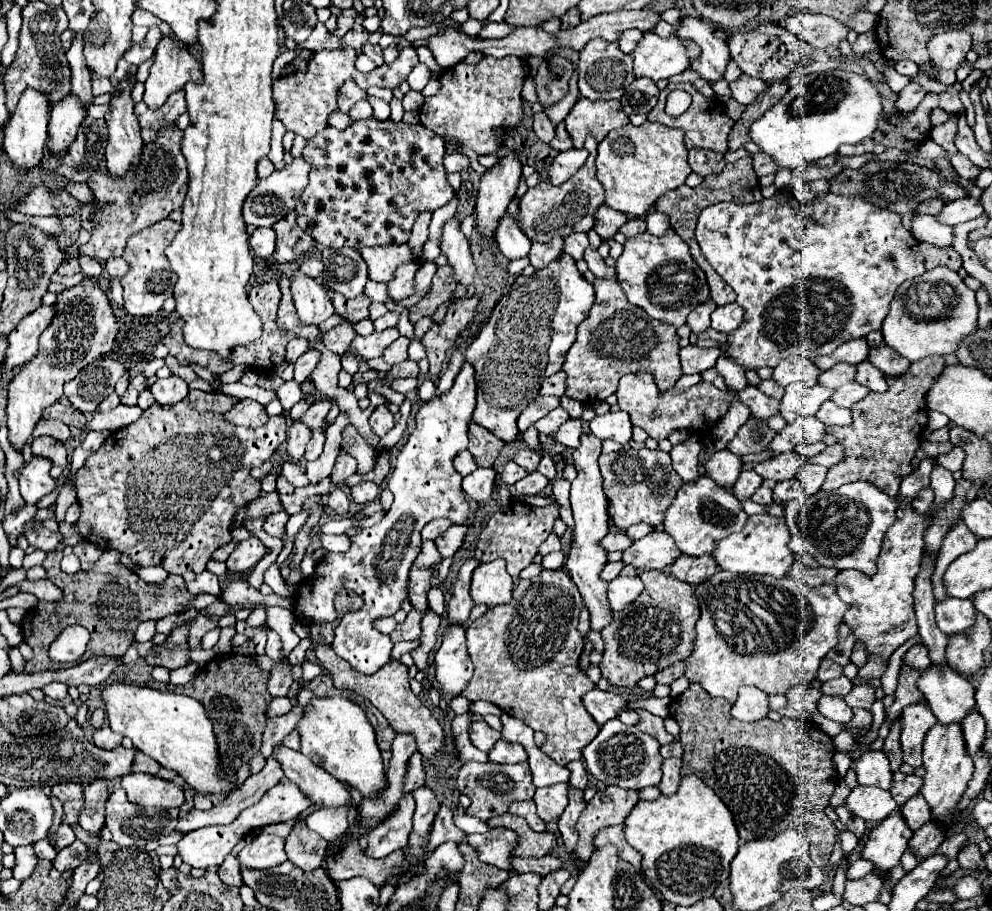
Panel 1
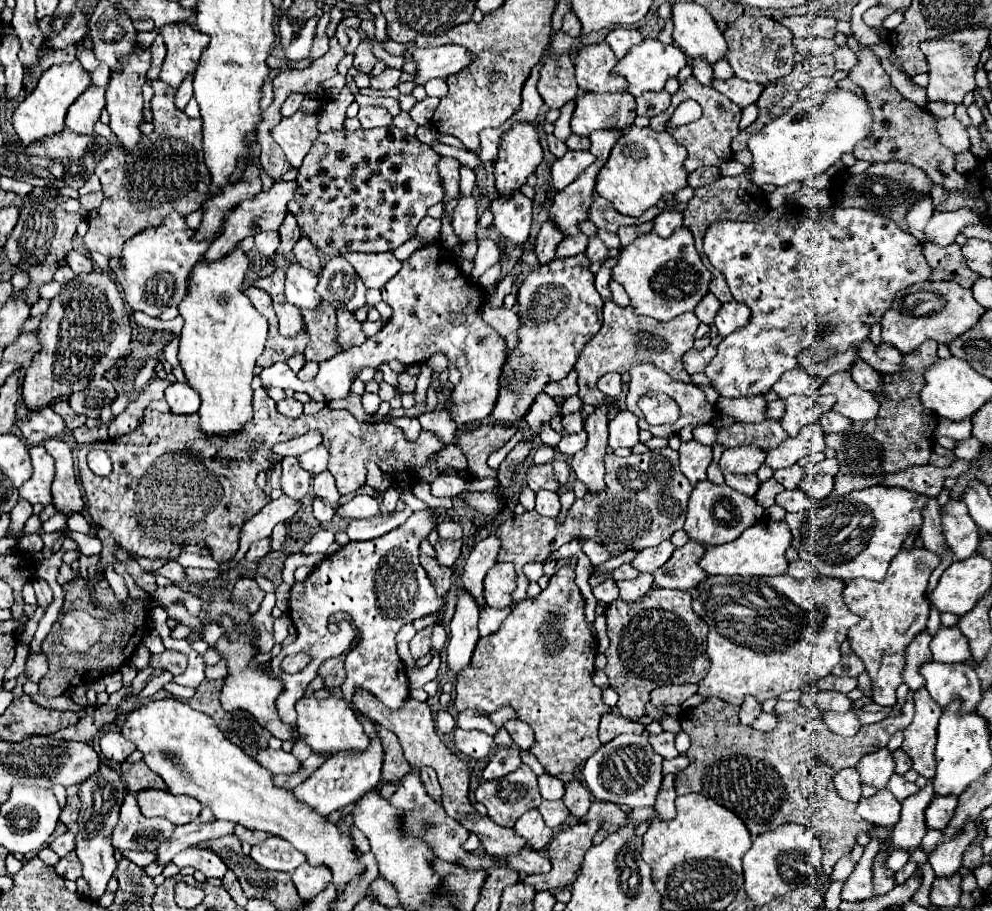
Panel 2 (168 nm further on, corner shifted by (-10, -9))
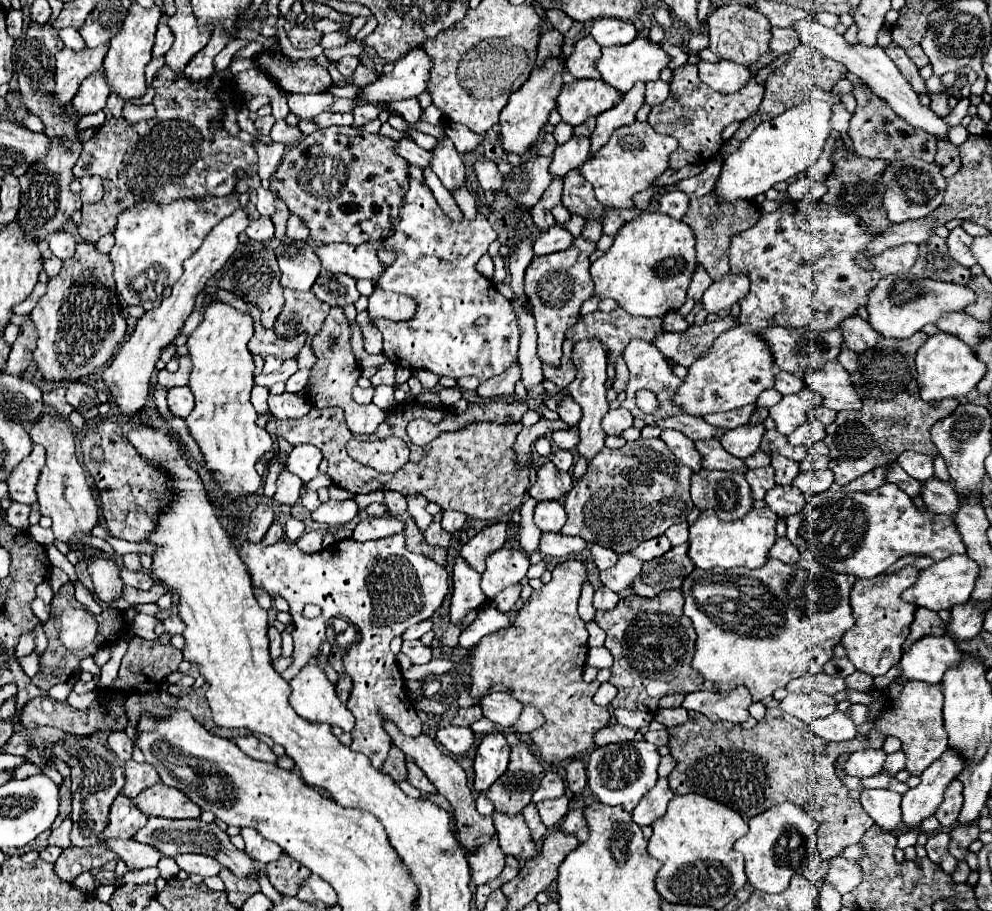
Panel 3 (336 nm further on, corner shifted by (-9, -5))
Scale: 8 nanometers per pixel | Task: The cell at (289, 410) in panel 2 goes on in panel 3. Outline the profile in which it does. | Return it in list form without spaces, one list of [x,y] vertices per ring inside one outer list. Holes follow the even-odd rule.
[[[283,393],[283,395],[269,395],[269,411],[277,419],[299,419],[311,409],[311,401],[301,395]]]

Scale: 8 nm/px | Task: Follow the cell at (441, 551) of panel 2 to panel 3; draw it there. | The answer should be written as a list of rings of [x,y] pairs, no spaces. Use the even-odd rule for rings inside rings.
[[[433,521],[425,531],[423,531],[423,535],[425,535],[425,541],[429,543],[429,545],[439,545],[439,547],[449,547],[449,541],[451,541],[451,535],[441,527],[441,523],[437,523],[437,521]]]

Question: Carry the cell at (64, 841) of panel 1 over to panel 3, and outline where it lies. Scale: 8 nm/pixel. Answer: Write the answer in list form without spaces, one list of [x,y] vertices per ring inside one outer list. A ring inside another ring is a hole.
[[[67,817],[57,829],[51,831],[49,843],[51,843],[51,845],[57,845],[57,847],[61,847],[61,849],[69,847],[69,845],[71,845],[71,841],[69,841],[69,831],[71,831],[71,819]]]

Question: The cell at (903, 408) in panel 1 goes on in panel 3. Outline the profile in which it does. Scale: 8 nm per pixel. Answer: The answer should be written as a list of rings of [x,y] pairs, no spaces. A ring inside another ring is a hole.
[[[923,331],[899,341],[881,337],[875,347],[859,353],[859,369],[851,373],[851,383],[863,399],[863,405],[849,413],[837,413],[837,419],[827,427],[825,437],[825,443],[831,449],[829,469],[835,475],[835,483],[847,485],[875,467],[891,465],[907,449],[921,451],[933,459],[939,455],[929,429],[939,419],[947,417],[959,403],[955,399],[923,403],[919,397],[915,381],[915,353],[925,341],[927,335]]]

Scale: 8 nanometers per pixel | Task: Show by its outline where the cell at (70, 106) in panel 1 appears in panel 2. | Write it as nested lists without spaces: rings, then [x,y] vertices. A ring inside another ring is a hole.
[[[90,85],[76,99],[76,103],[70,105],[70,109],[66,113],[66,127],[78,135],[92,135],[94,123],[100,119],[104,105],[106,105],[104,89]]]

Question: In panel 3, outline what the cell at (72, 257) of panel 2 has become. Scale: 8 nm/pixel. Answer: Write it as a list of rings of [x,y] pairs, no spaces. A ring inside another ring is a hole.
[[[55,231],[55,233],[47,235],[47,237],[45,237],[45,241],[47,241],[47,245],[49,245],[51,253],[53,253],[55,257],[63,259],[63,261],[75,255],[77,239],[75,239],[71,233],[67,233],[67,231]]]

